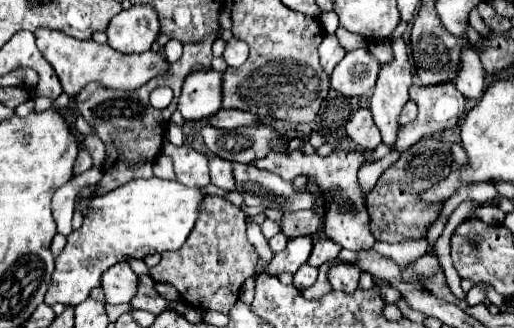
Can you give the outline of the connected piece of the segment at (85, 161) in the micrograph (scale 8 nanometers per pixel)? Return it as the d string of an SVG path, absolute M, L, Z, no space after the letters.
M81 149L79 151L79 155L77 155L77 161L75 161L75 175L81 175L81 173L85 173L87 169L91 169L93 167L93 161L91 161L91 155L85 151L85 149Z

